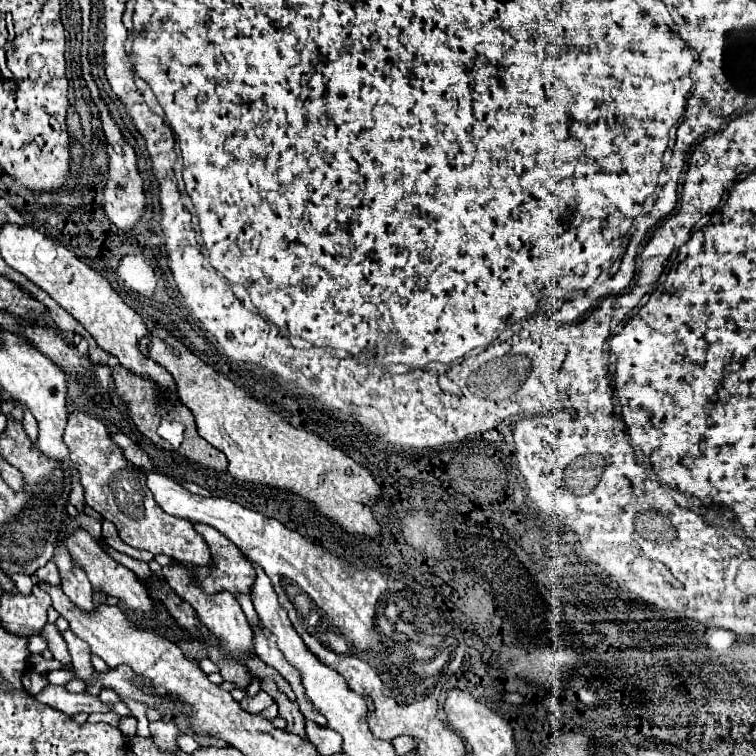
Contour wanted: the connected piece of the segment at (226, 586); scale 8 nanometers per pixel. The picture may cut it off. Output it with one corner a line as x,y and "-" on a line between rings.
197,523
195,531
203,535
213,557
209,567
195,568
197,585
207,595
221,591
229,591
231,595
249,595
249,587
253,587
253,563
213,527

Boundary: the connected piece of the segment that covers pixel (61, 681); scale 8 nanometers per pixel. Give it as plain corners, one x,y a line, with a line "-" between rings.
55,669
55,671
49,671
45,677
53,685
65,685
71,679
71,673
65,671
65,669

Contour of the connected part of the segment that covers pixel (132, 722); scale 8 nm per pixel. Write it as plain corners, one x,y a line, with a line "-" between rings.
131,715
131,717
121,717
119,719
119,729
125,737
133,737
135,731
137,731
137,719

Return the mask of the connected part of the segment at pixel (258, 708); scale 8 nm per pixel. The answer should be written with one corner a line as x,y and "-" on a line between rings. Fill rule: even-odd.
259,691
253,697
243,697
241,705
243,705
245,711
249,711
253,715
259,715
263,709
267,709
271,705
271,699
269,699
269,695
265,691

